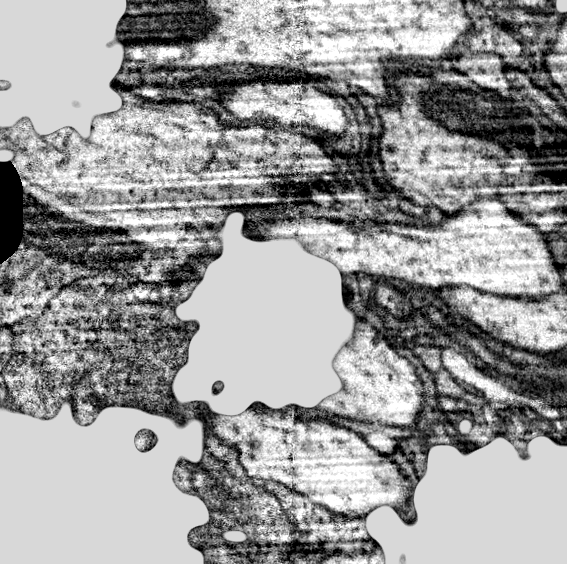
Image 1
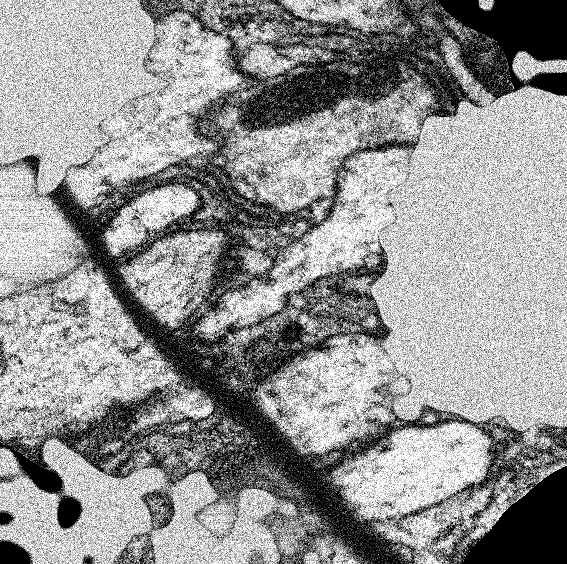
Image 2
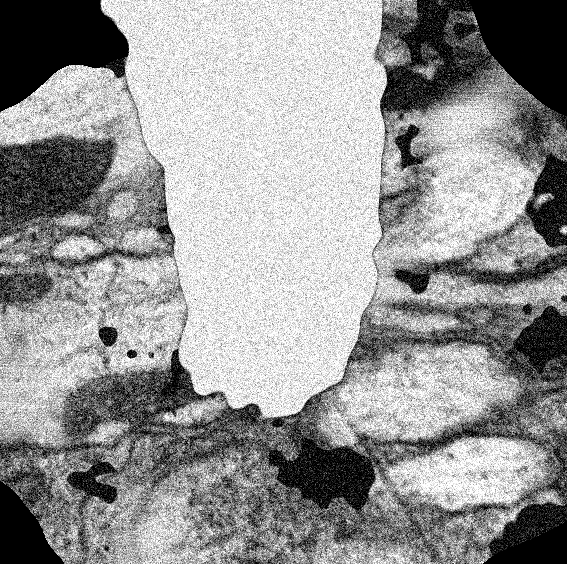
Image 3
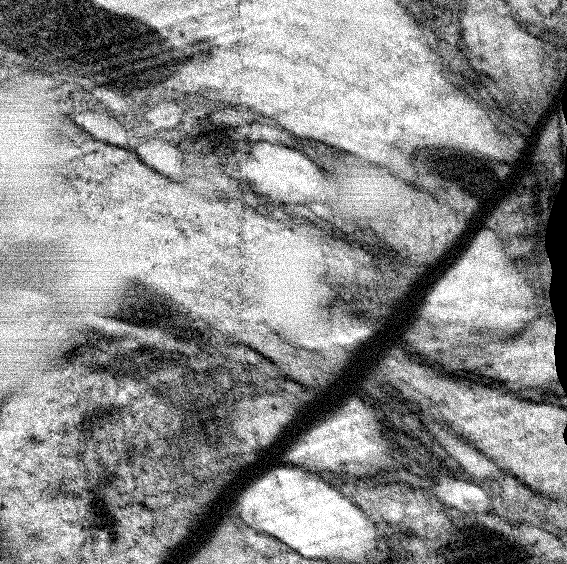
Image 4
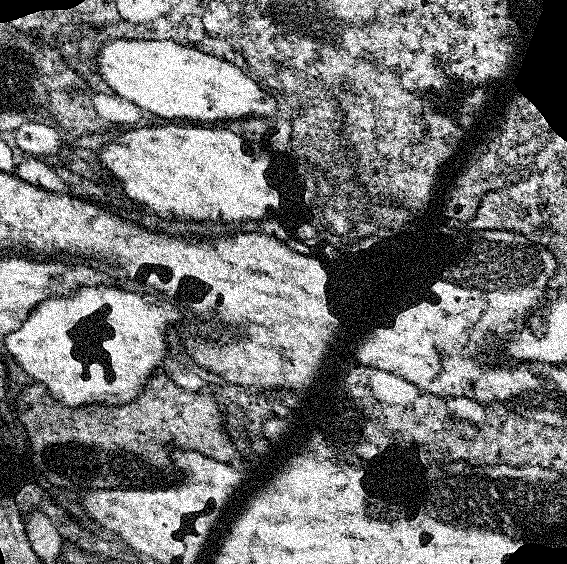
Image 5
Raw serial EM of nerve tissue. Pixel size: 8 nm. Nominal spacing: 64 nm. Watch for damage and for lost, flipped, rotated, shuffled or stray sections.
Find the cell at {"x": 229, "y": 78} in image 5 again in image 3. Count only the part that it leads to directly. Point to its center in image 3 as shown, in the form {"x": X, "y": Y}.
{"x": 481, "y": 470}

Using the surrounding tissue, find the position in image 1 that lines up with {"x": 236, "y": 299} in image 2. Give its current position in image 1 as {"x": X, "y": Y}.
{"x": 323, "y": 232}

